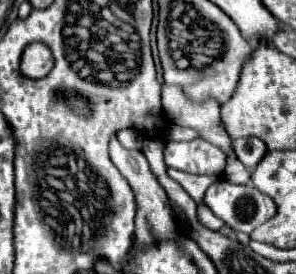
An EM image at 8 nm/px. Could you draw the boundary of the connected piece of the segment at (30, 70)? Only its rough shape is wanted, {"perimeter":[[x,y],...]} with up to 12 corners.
{"perimeter":[[45,43],[25,47],[21,73],[45,77],[53,67],[53,55]]}

